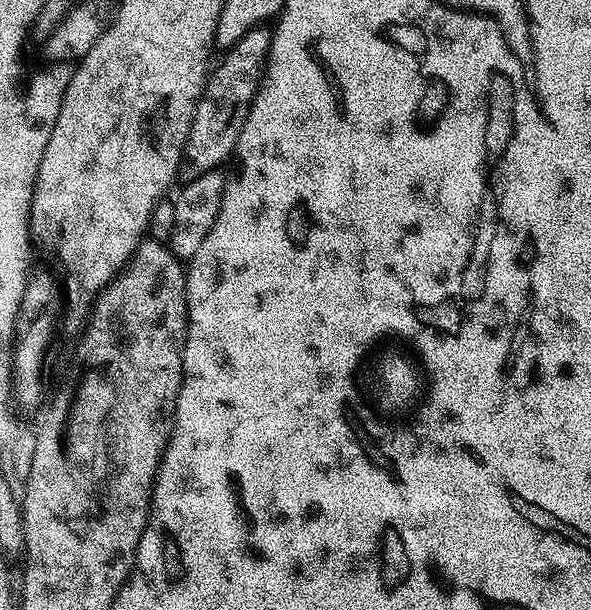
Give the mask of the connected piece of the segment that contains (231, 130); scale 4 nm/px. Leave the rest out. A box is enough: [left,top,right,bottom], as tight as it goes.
[183,25,273,179]

